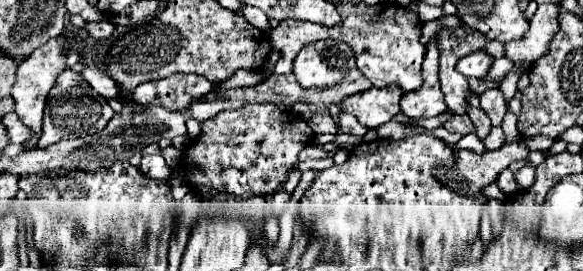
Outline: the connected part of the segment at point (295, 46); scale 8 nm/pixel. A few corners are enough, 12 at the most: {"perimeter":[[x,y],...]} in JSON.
{"perimeter":[[288,19],[270,31],[280,53],[272,73],[292,73],[298,51],[317,40],[317,24]]}

